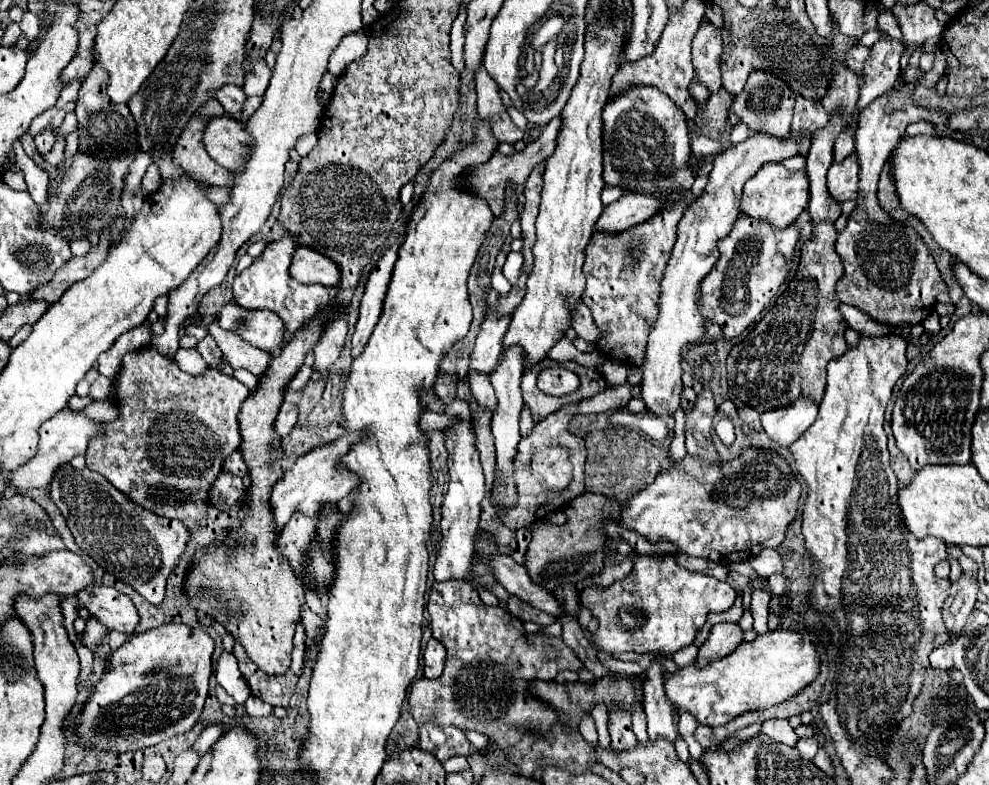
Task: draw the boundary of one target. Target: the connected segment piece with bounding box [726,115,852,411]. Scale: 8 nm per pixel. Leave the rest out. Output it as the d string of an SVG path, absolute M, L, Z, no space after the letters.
M832 115L826 123L826 127L818 129L814 135L810 153L806 155L806 171L810 177L810 203L808 211L812 215L812 237L802 245L802 255L800 255L800 267L792 281L788 283L786 291L776 299L776 305L762 317L760 323L754 325L754 329L748 331L748 335L732 347L726 367L728 367L728 385L732 393L746 405L756 407L758 411L770 411L778 409L782 405L788 405L790 401L798 397L814 397L814 401L822 399L824 387L826 387L826 365L834 357L840 357L844 349L848 347L844 339L844 317L838 311L838 295L834 293L838 279L844 275L842 259L838 257L834 243L836 243L836 229L834 221L842 215L842 207L838 201L834 201L828 193L826 187L826 173L832 165L832 151L834 151L834 141L838 133L852 121L850 115Z

